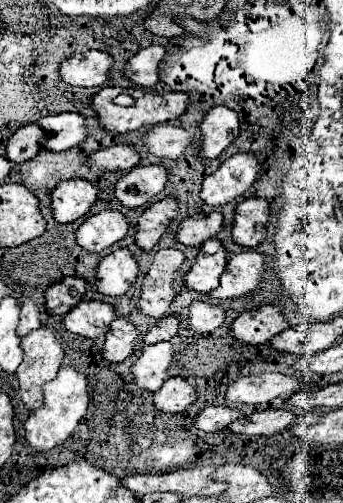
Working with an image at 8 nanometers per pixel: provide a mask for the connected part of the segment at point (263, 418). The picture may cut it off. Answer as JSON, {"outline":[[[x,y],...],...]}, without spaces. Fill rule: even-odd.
{"outline":[[[263,410],[251,416],[239,416],[233,424],[229,424],[229,432],[245,434],[245,436],[273,436],[283,428],[291,426],[295,416],[287,410]]]}

